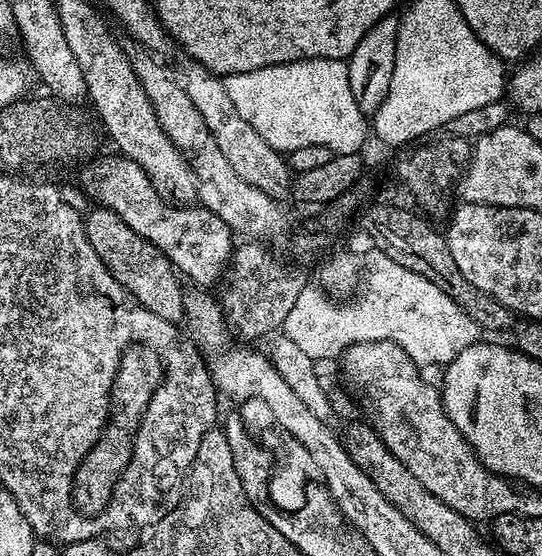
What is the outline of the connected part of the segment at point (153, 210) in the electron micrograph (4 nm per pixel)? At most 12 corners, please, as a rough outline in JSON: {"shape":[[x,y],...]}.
{"shape":[[126,158],[84,163],[98,207],[162,250],[184,277],[217,275],[231,227],[155,193]]}

